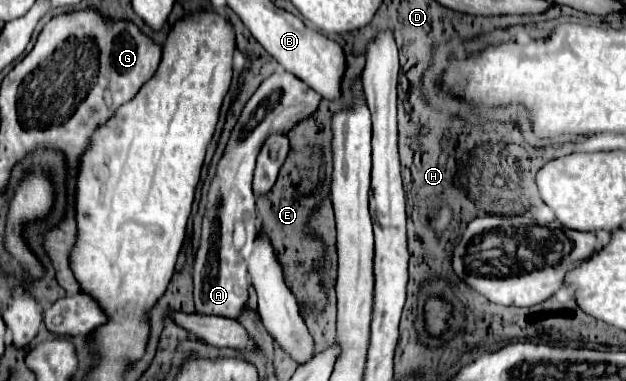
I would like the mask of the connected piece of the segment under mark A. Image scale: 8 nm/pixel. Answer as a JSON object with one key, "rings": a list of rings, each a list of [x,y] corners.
{"rings":[[[291,72],[271,74],[267,80],[261,82],[257,92],[245,104],[237,126],[231,132],[227,142],[225,154],[217,164],[217,174],[209,188],[209,202],[207,212],[203,218],[203,232],[201,232],[201,246],[195,258],[195,312],[205,316],[225,316],[225,318],[239,318],[247,308],[249,298],[249,278],[247,268],[237,250],[233,248],[233,226],[237,220],[255,222],[255,196],[251,190],[255,158],[263,146],[263,142],[271,134],[287,134],[295,124],[313,116],[319,108],[321,94],[313,92],[303,80],[293,76]]]}

